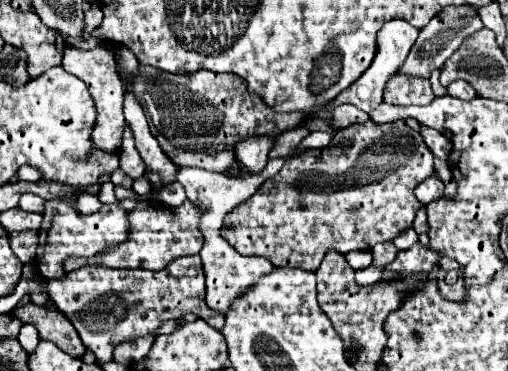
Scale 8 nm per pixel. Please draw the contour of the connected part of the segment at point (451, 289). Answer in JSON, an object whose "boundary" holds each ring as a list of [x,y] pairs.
{"boundary":[[[444,270],[438,274],[438,288],[440,288],[440,294],[446,298],[446,300],[460,300],[464,296],[464,282],[462,278],[458,278],[456,284],[446,284],[444,280]]]}

